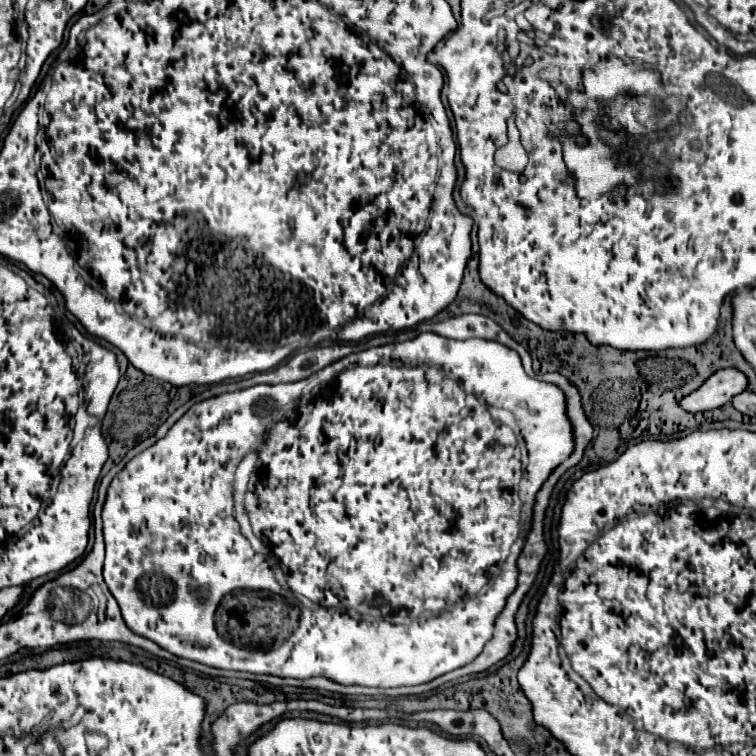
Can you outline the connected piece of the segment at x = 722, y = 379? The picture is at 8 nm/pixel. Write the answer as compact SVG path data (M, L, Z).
M726 368L714 372L700 388L684 396L678 404L686 412L704 412L704 410L714 410L732 400L732 396L744 392L748 386L748 380L742 372L736 368Z

